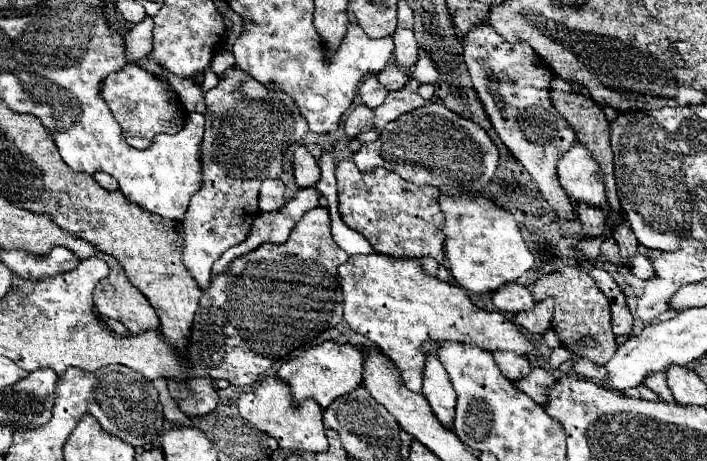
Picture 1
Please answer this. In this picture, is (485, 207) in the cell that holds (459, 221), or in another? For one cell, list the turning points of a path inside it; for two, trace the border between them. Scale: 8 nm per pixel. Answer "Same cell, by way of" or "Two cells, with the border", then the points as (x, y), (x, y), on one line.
Same cell, by way of (478, 217)

